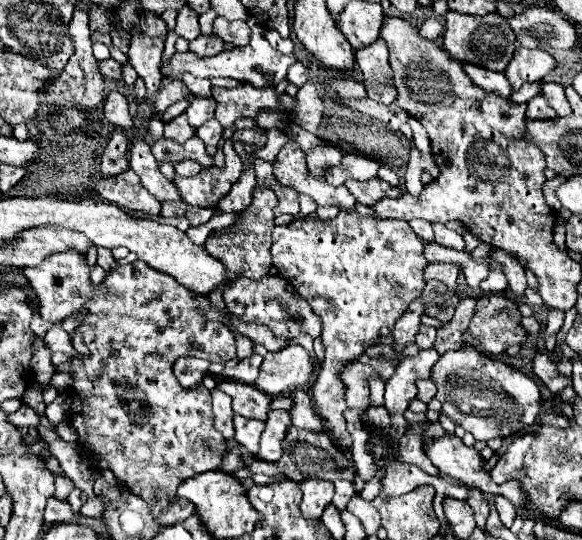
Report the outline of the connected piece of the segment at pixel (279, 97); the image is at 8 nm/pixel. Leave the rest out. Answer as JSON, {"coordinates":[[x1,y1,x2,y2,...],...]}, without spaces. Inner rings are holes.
{"coordinates":[[285,79,274,88,254,88,250,84,238,84,236,88,212,88,212,96,216,100,216,120,228,128,234,126,238,118,256,118,260,110,282,106,286,112,294,106,294,98,284,94,288,85]]}

